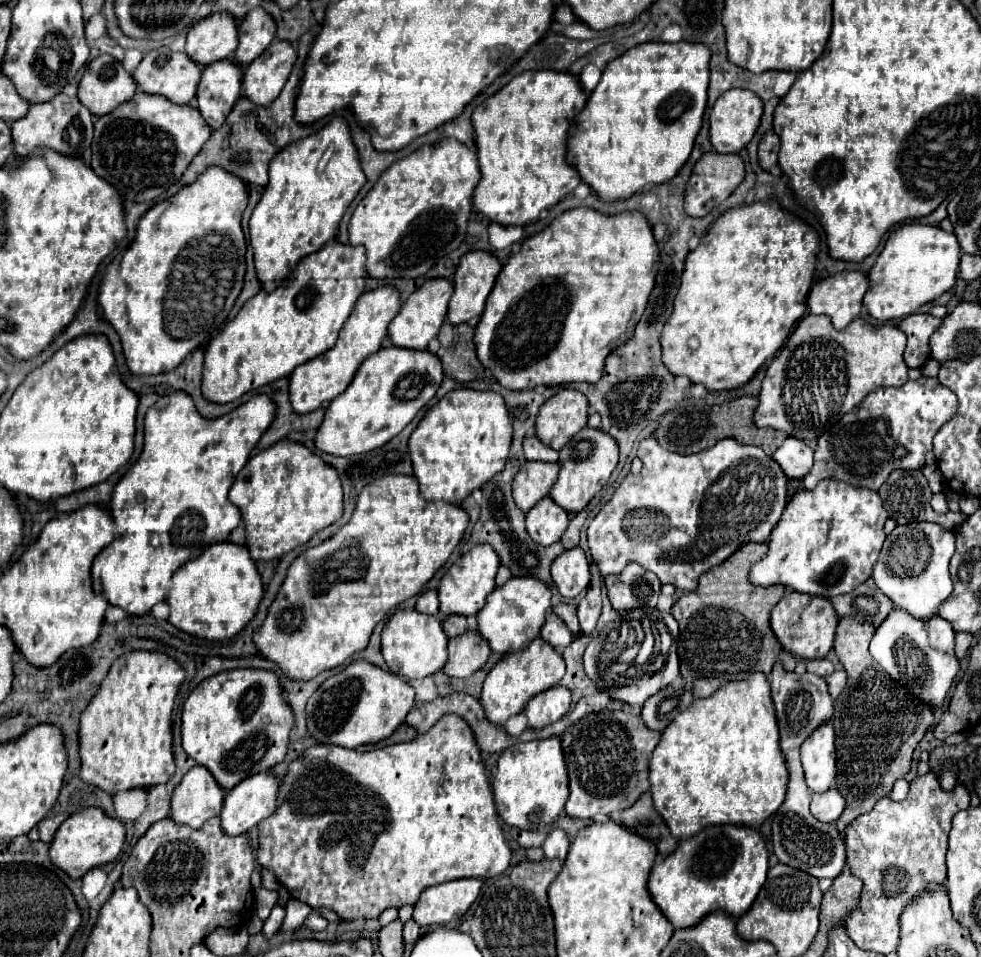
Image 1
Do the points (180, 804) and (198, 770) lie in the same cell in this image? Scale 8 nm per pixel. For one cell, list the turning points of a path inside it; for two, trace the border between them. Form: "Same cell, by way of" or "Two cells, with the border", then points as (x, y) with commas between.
Same cell, by way of (183, 790)

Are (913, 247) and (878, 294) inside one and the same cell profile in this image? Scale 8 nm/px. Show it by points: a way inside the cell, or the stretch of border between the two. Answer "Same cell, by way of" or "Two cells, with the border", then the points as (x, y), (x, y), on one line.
Same cell, by way of (892, 271)

